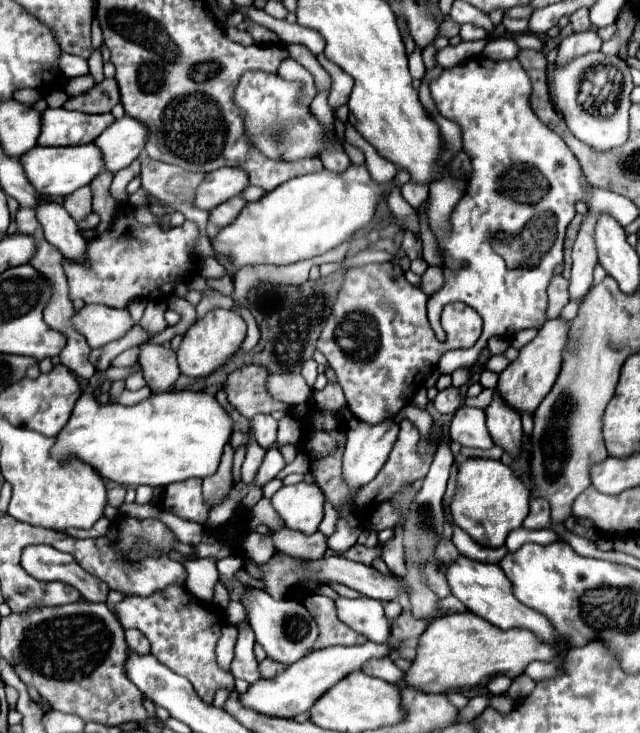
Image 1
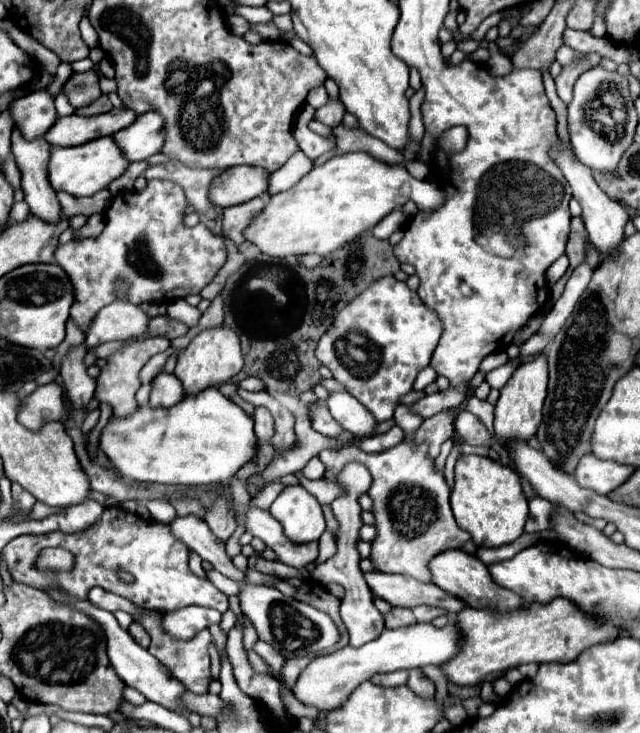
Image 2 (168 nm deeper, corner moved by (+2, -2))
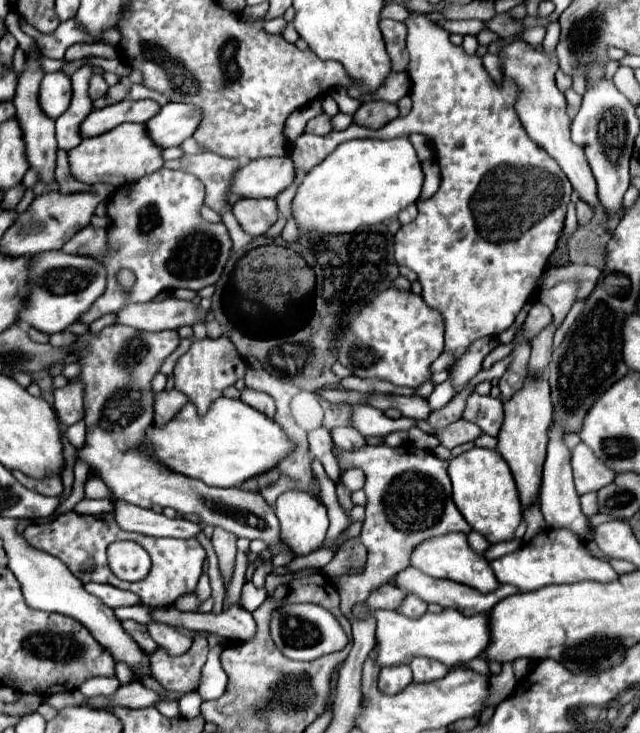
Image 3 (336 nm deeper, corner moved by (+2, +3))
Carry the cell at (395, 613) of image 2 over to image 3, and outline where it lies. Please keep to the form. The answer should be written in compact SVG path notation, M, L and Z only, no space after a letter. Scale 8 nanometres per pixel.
M384 584L380 586L378 590L374 590L368 600L366 600L366 606L370 610L398 610L402 600L404 600L404 592L392 584Z

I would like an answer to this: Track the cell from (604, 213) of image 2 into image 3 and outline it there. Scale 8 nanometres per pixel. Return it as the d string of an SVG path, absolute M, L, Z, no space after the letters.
M516 40L516 42L508 44L506 48L502 48L502 52L498 56L502 58L504 76L512 78L518 84L518 88L522 88L518 102L516 102L516 112L518 112L528 136L558 162L558 166L568 176L568 180L572 182L572 186L580 194L580 198L596 210L598 192L594 192L594 188L596 188L594 176L590 172L590 166L586 164L586 156L584 156L582 148L578 148L570 140L570 118L566 114L566 98L558 90L556 80L554 80L554 74L558 70L556 52L536 50L530 44L520 44Z

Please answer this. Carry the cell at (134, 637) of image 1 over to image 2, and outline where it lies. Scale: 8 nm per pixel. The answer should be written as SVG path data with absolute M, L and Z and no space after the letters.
M132 623L132 625L128 627L128 631L130 631L130 635L132 635L142 647L148 647L148 645L150 645L150 635L146 633L146 629L144 629L140 623Z

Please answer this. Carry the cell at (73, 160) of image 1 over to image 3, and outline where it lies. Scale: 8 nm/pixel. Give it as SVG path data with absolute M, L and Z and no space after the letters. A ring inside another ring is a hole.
M120 124L118 128L102 136L84 138L76 148L68 150L68 164L70 164L72 178L76 178L78 182L84 182L90 186L110 184L118 188L160 170L164 164L160 152L162 150L146 136L144 124ZM112 180L122 180L122 182L112 182Z

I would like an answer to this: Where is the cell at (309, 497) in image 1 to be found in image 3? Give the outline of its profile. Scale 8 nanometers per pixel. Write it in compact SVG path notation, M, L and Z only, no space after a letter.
M284 492L276 504L282 540L294 556L310 554L320 548L328 532L328 516L324 504L310 492Z

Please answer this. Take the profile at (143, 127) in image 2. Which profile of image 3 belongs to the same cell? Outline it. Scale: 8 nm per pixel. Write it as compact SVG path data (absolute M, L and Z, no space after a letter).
M168 102L160 108L156 116L146 122L148 136L154 138L160 148L180 146L186 138L194 134L200 124L200 112L190 104Z

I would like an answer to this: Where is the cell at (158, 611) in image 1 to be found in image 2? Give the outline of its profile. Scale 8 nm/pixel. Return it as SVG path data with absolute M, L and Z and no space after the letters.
M146 611L146 617L142 617L142 621L138 621L140 625L146 627L146 631L150 633L152 637L152 643L148 647L148 651L158 657L158 661L162 665L166 665L166 669L170 669L170 673L192 693L206 693L208 691L208 683L212 679L210 675L210 657L208 657L208 645L212 641L212 635L208 629L200 631L194 639L190 641L176 641L172 637L168 637L166 633L162 633L160 629L160 623L162 623L162 617L158 617L156 611Z

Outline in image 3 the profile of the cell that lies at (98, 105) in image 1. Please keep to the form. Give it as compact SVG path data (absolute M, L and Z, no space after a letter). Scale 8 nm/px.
M128 80L126 82L118 82L116 86L108 88L108 92L102 98L94 100L94 108L106 108L110 104L116 104L116 102L124 100L128 96L128 88L130 88L130 82Z

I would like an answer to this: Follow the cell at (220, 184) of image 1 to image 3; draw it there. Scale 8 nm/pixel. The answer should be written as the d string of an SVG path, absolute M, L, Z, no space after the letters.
M288 156L258 158L234 172L230 192L238 198L274 198L294 180L294 164Z

